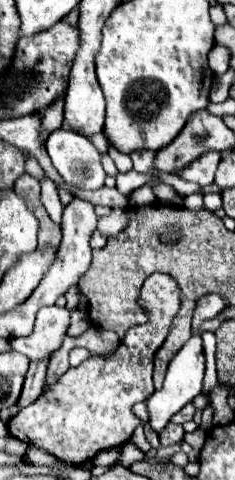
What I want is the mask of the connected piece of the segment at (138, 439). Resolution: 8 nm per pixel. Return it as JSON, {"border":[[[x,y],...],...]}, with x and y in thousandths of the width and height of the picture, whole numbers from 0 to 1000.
{"border":[[[604,877],[596,885],[566,900],[553,921],[574,925],[613,944],[626,944],[643,935],[643,927],[626,921],[613,904],[613,879]]]}

